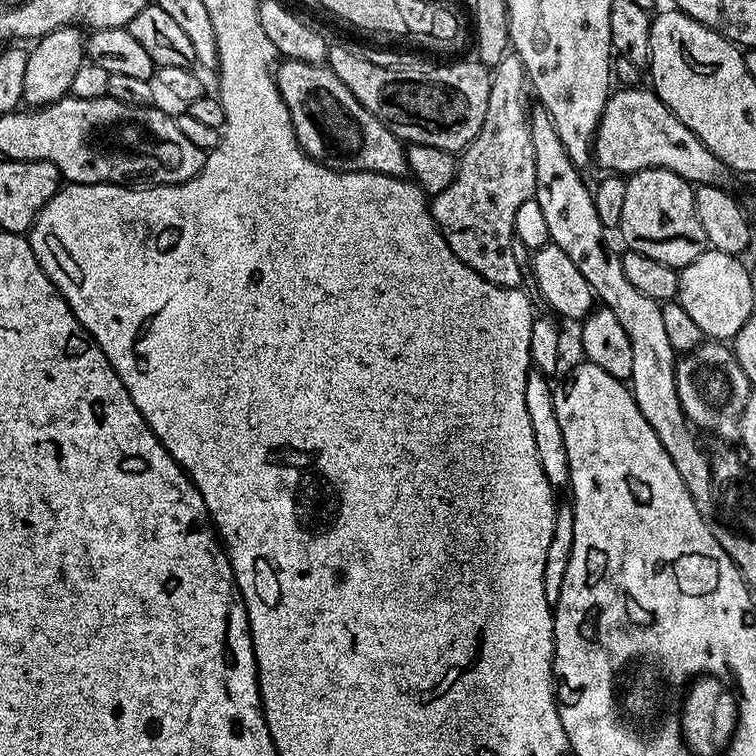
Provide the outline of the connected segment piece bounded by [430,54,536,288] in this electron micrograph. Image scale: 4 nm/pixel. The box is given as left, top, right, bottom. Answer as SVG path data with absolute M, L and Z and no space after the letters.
M514 54L504 56L498 63L494 65L492 72L492 85L490 86L490 98L486 102L486 118L480 127L478 133L468 147L459 153L458 163L456 165L456 173L454 174L454 182L450 182L450 186L446 186L446 190L442 190L442 194L431 197L430 207L432 209L432 217L438 226L438 230L442 234L442 238L450 246L450 250L454 250L454 254L462 261L467 268L477 272L482 278L486 278L486 282L494 282L494 286L502 286L503 288L519 288L521 287L522 273L519 270L517 261L513 255L513 241L515 237L514 218L520 205L527 200L533 199L536 194L536 179L534 178L534 142L530 142L530 108L528 104L528 96L530 100L530 85L528 75L524 72L522 62Z

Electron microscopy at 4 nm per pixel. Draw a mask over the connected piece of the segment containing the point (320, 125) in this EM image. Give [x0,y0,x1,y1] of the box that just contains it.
[274,59,408,178]

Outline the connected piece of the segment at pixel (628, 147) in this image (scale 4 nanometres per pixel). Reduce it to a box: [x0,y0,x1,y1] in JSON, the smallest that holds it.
[594,86,734,187]

